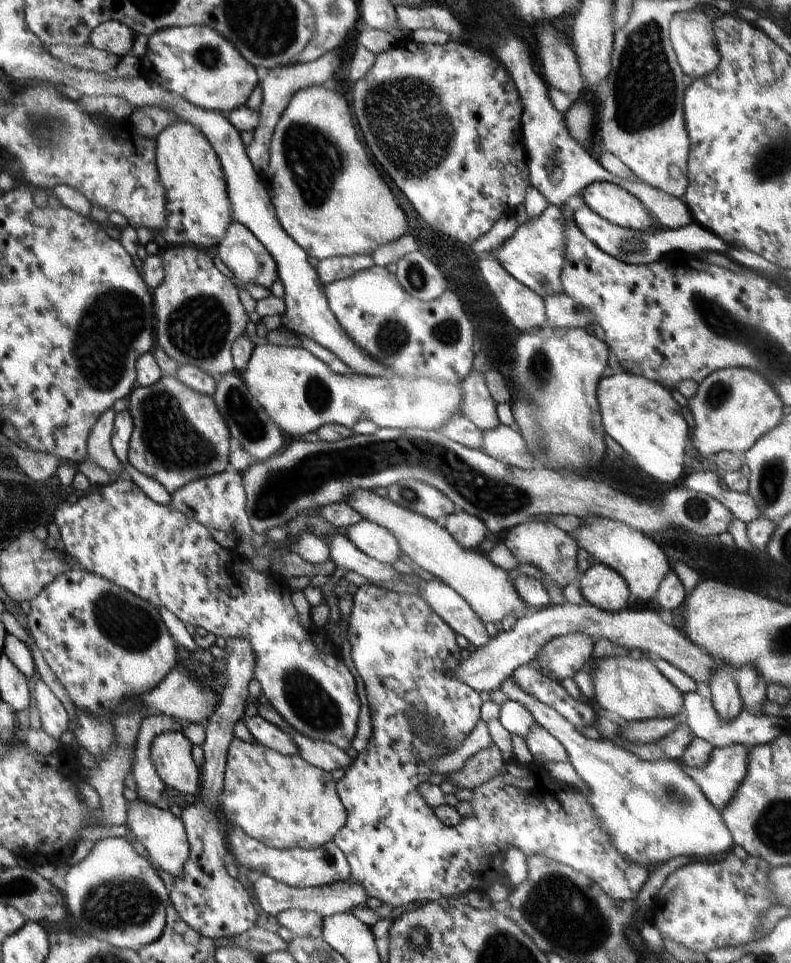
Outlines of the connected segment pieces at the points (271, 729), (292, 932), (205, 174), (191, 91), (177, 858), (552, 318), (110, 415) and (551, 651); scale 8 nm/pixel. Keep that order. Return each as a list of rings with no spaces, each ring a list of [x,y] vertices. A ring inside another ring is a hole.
[[[244,715],[241,721],[258,743],[284,756],[298,755],[297,744],[279,726],[268,722],[262,715]]]
[[[288,909],[275,917],[289,937],[317,939],[323,936],[323,918],[319,914],[305,910]]]
[[[176,121],[168,125],[155,140],[157,142],[158,174],[165,186],[166,193],[167,225],[163,231],[157,231],[156,233],[152,233],[147,228],[136,229],[139,244],[147,245],[152,240],[161,243],[162,246],[192,245],[213,252],[234,220],[231,216],[227,182],[212,145],[198,128],[184,121]]]
[[[206,25],[172,27],[149,36],[147,51],[139,58],[141,77],[163,86],[197,107],[233,111],[246,106],[254,87],[259,84],[254,68],[234,45],[218,31]]]
[[[138,799],[128,802],[128,806],[127,826],[136,840],[146,848],[149,861],[156,866],[156,869],[162,869],[175,878],[179,877],[186,859],[190,856],[190,847],[182,819],[174,816],[170,810],[158,808]]]
[[[566,294],[543,298],[547,324],[554,329],[596,329],[599,331],[598,318],[590,309]]]
[[[110,408],[98,417],[87,440],[88,459],[92,459],[110,474],[110,482],[120,479],[119,475],[123,470],[120,459],[115,455],[111,445],[114,423],[115,411]]]
[[[566,634],[548,640],[528,665],[552,680],[562,681],[581,670],[593,656],[594,641],[586,634]]]

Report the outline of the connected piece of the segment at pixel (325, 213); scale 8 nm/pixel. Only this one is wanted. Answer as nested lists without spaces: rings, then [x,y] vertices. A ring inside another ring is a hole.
[[[322,85],[311,86],[299,90],[292,95],[287,109],[282,113],[272,133],[268,168],[260,175],[269,194],[270,202],[272,202],[277,212],[277,217],[281,222],[282,228],[292,237],[292,240],[296,242],[298,246],[302,247],[302,250],[306,251],[308,256],[315,256],[318,260],[335,256],[371,256],[376,247],[398,240],[408,234],[408,220],[406,220],[406,214],[404,214],[402,207],[400,207],[400,204],[396,201],[392,190],[390,190],[390,188],[384,184],[384,180],[380,178],[380,174],[378,174],[374,162],[368,158],[364,146],[362,146],[360,140],[358,140],[358,132],[356,132],[354,122],[352,122],[351,107],[339,92],[328,90]]]

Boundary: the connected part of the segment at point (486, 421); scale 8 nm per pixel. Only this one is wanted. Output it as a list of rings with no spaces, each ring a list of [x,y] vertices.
[[[472,369],[461,382],[461,412],[485,433],[498,428],[501,422],[496,414],[497,404],[489,393],[483,374]]]

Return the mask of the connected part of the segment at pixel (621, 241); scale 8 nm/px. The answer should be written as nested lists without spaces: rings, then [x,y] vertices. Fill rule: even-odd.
[[[586,204],[572,211],[575,225],[589,238],[600,250],[606,254],[633,265],[647,265],[660,260],[668,252],[679,253],[685,260],[690,260],[694,254],[700,252],[717,252],[725,255],[730,247],[713,232],[694,221],[691,225],[678,230],[655,230],[652,232],[640,232],[626,227],[621,227],[592,212]]]

